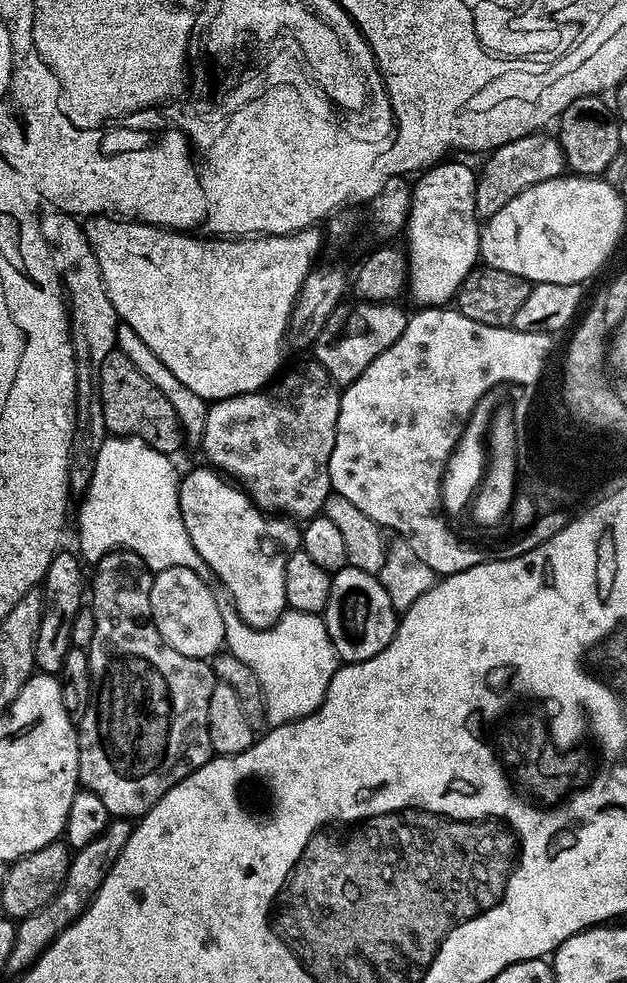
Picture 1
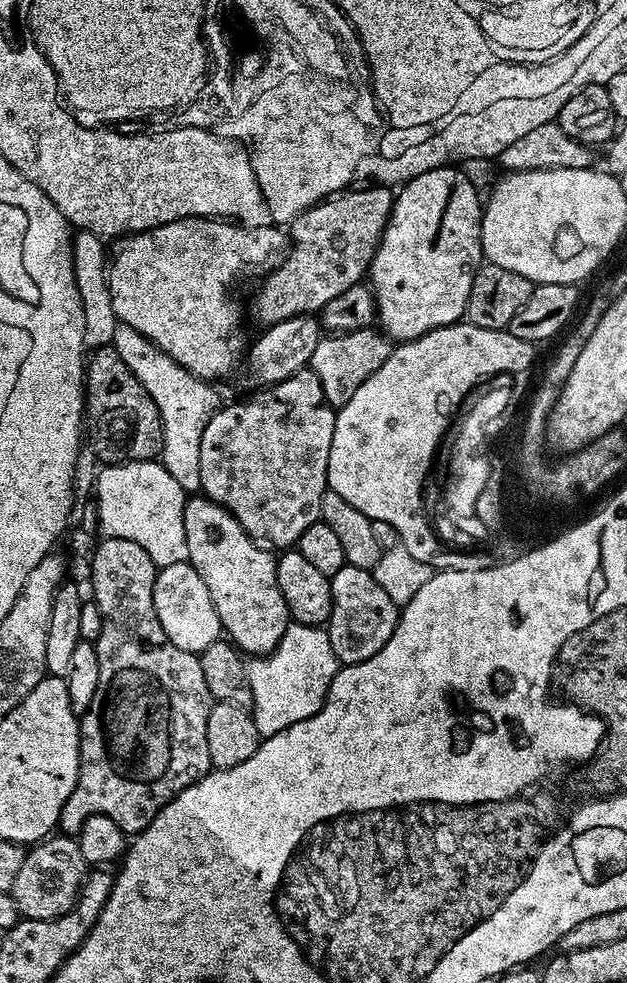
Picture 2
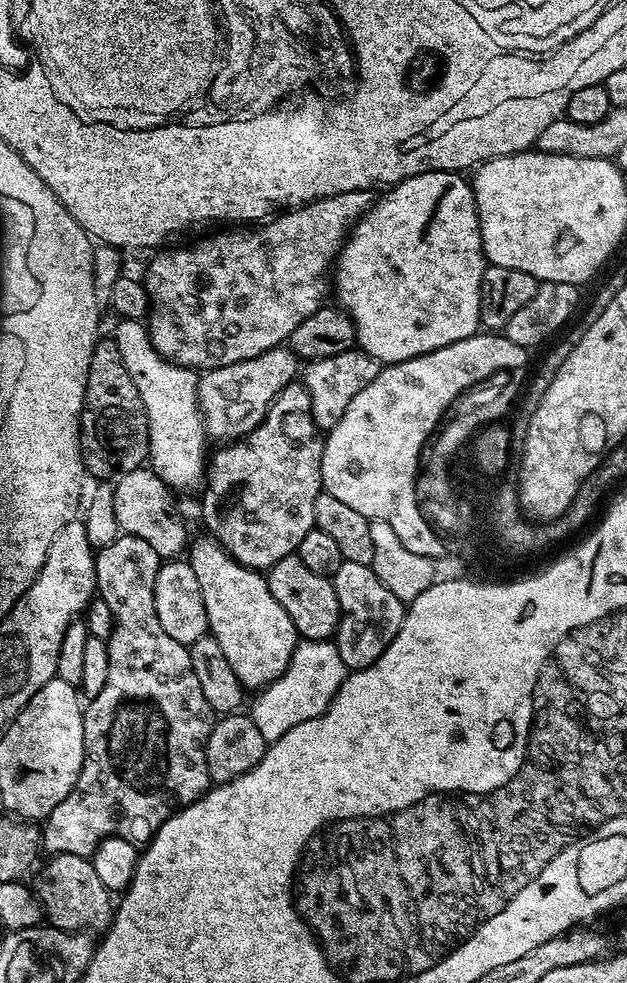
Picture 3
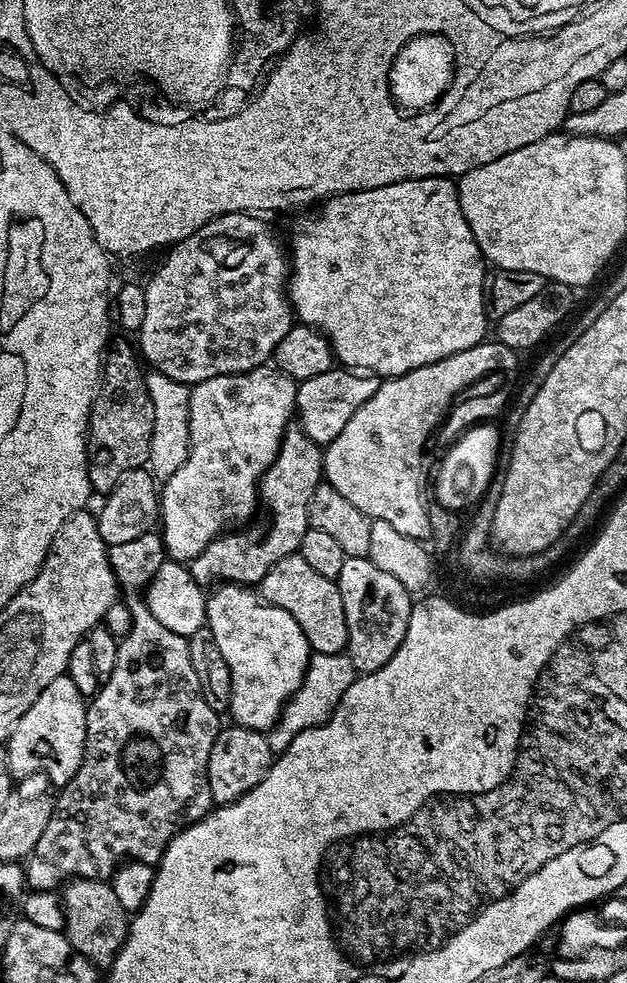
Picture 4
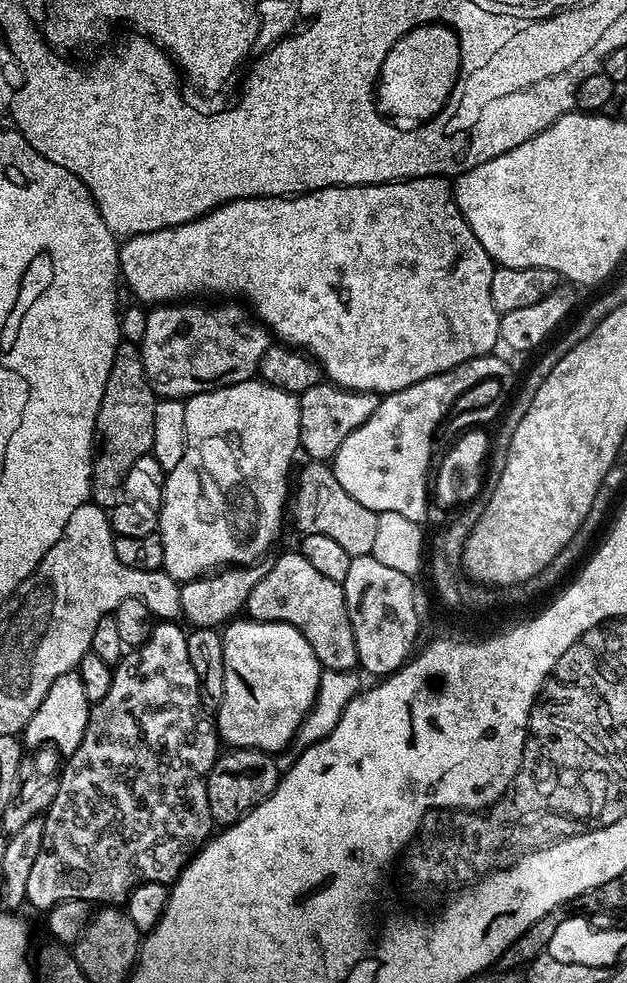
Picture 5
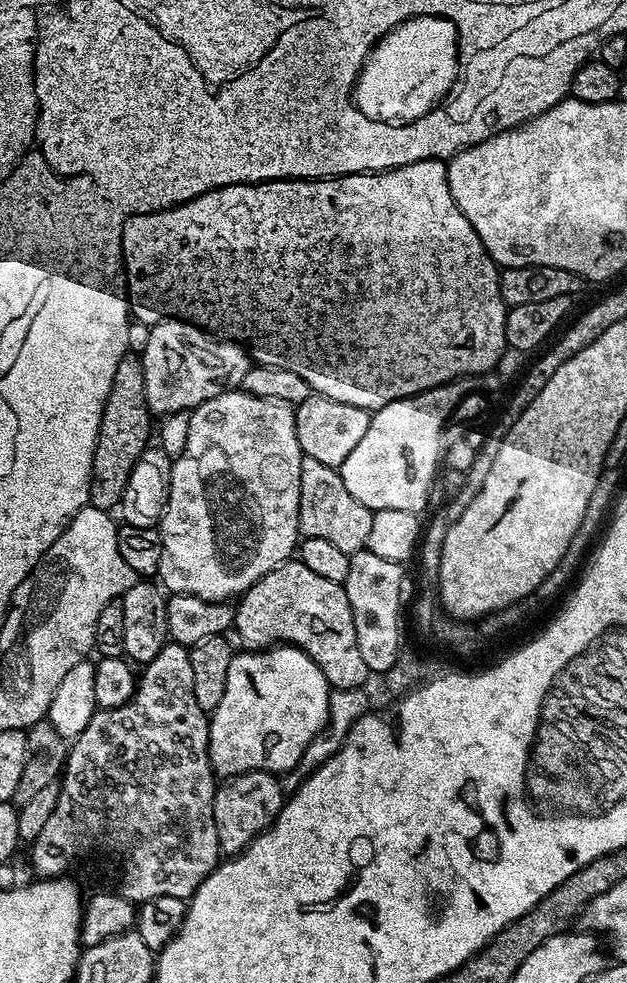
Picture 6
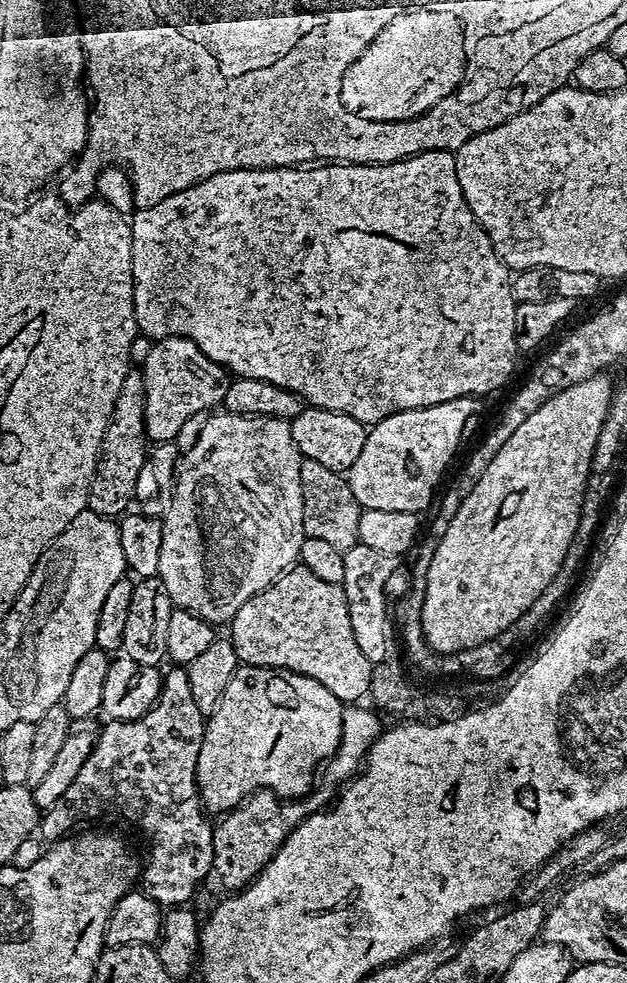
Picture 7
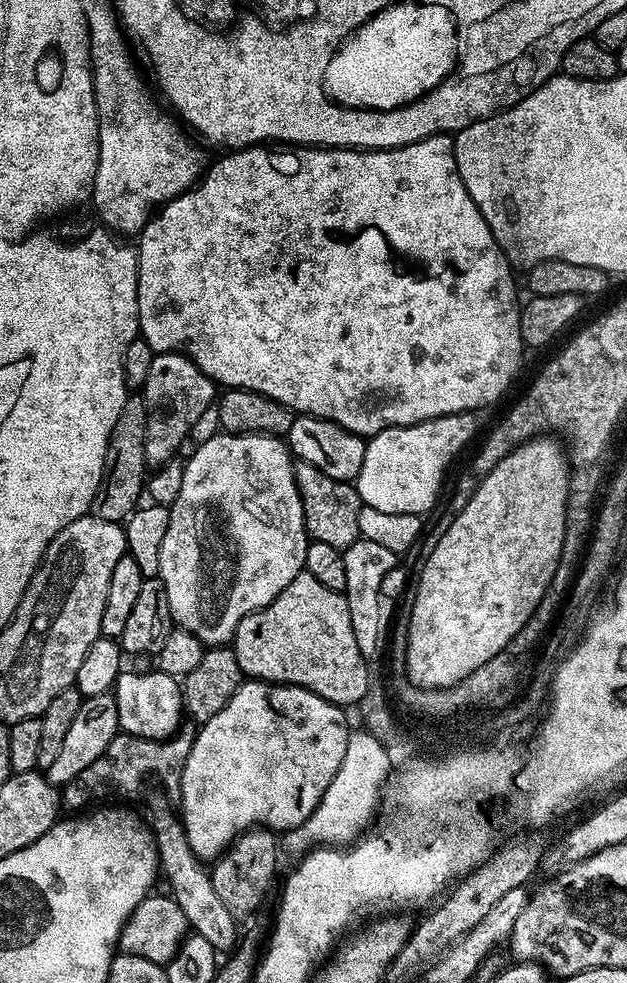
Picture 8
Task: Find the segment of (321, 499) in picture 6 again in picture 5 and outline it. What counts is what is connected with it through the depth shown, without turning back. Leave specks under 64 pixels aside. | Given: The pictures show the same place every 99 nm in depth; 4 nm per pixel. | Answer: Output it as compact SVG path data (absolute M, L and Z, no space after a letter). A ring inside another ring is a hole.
M312 460L295 477L294 499L290 504L290 516L296 519L297 533L309 536L323 534L329 536L346 549L351 556L370 556L374 550L374 541L378 531L378 514L355 498L350 498L346 490L342 490L342 482L338 482L332 473L331 463L323 460Z

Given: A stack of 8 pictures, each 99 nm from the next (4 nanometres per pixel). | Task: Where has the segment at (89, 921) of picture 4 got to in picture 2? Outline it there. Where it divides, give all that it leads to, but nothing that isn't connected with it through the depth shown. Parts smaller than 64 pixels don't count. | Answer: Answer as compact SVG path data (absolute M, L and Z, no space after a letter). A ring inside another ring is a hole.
M54 834L25 853L10 895L23 919L52 920L64 916L76 904L87 873L88 865L82 857L79 841L68 834Z

